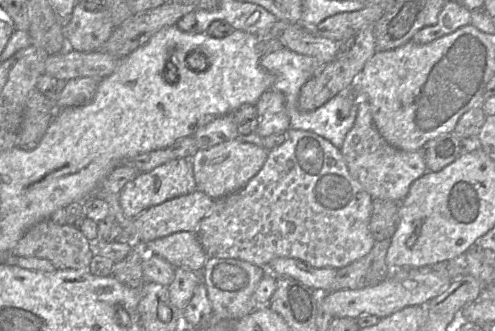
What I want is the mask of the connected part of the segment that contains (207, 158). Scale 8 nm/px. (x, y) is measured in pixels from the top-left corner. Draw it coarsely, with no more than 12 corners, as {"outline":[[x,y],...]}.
{"outline":[[238,138],[191,158],[196,189],[214,200],[244,188],[269,150]]}

